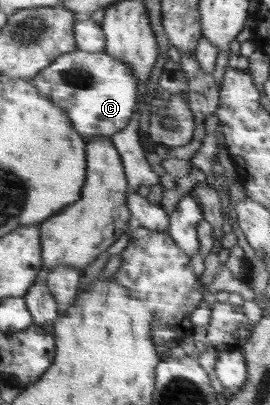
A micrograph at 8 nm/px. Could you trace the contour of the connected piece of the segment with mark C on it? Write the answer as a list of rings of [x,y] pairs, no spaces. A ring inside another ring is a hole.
[[[75,49],[68,54],[63,54],[51,66],[45,67],[39,74],[31,78],[37,89],[45,94],[56,106],[69,115],[73,127],[81,134],[81,139],[86,142],[92,137],[113,137],[113,134],[122,131],[131,121],[133,111],[140,106],[141,89],[132,72],[132,69],[115,56],[107,52],[89,53]]]

